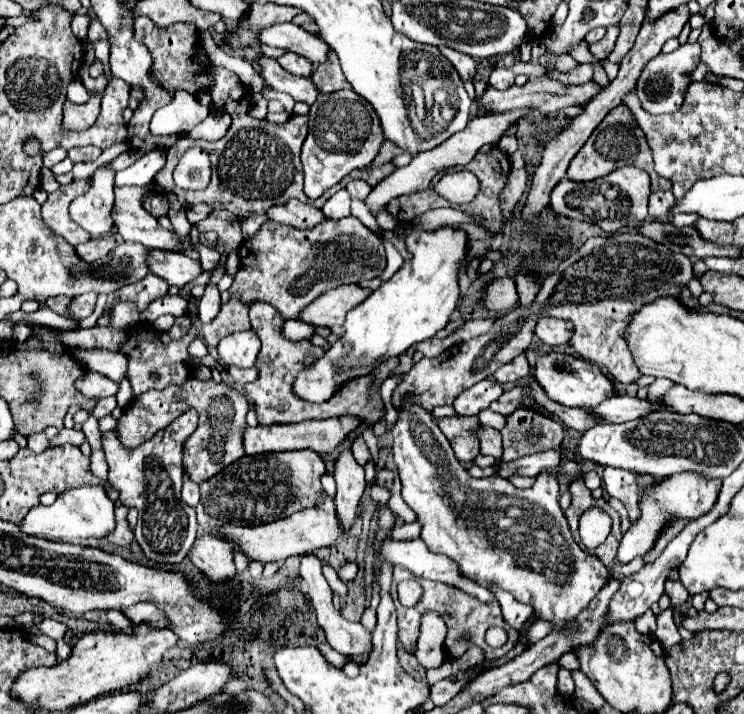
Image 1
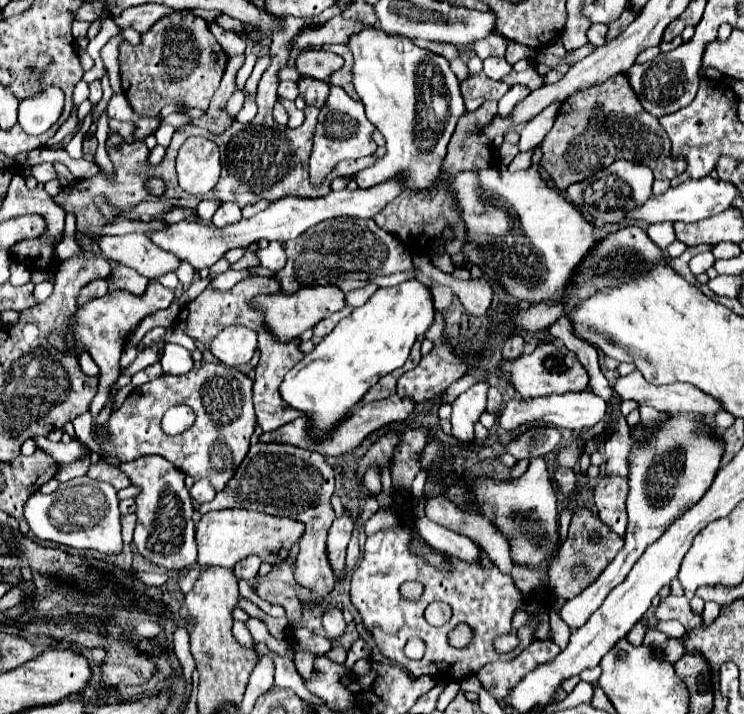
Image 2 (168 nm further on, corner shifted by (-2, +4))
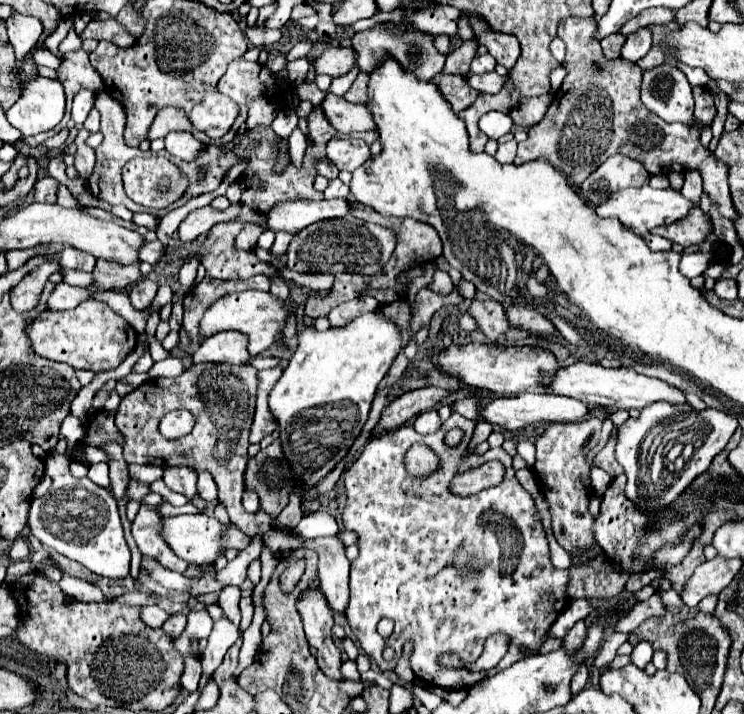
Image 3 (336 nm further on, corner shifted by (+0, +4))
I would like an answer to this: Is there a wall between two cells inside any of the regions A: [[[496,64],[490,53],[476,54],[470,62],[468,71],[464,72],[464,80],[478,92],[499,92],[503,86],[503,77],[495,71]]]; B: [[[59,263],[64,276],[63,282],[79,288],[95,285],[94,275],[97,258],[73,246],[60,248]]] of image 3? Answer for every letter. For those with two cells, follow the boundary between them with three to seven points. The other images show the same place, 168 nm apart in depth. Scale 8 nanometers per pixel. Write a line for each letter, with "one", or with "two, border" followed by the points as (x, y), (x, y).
A: two, border (466, 71), (472, 73), (494, 71)
B: two, border (61, 269), (76, 268), (90, 273)

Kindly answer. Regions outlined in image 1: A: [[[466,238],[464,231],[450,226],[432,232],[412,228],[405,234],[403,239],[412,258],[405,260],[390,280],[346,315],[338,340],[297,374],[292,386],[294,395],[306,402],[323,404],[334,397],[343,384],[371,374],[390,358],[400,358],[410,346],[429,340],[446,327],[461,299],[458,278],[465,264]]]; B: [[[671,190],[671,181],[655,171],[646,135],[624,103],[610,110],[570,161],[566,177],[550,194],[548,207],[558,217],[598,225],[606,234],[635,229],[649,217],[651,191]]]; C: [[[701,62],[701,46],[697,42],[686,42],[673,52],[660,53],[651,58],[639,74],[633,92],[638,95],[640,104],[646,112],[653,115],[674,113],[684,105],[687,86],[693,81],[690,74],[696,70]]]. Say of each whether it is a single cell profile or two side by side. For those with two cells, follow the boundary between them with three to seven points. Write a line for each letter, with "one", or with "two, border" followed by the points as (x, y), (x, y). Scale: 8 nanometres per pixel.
A: one
B: two, border (566, 177), (573, 181), (589, 181), (616, 167), (631, 164), (647, 173), (651, 190)
C: one

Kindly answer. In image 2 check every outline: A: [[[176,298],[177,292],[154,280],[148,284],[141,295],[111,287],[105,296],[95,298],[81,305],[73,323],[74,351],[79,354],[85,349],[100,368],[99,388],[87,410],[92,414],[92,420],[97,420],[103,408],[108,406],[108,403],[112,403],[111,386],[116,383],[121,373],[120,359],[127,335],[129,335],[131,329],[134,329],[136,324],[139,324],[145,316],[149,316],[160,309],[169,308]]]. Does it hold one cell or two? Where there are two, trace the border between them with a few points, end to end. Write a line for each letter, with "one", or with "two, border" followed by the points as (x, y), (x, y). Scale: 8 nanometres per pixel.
A: one

